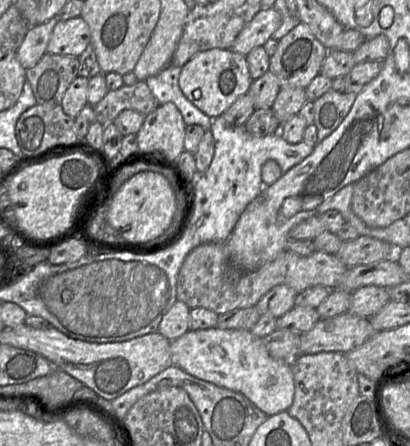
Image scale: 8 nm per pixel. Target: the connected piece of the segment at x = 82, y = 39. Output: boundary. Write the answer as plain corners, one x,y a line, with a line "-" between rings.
81,16
58,20
48,42
47,52
78,57
90,42
89,26

